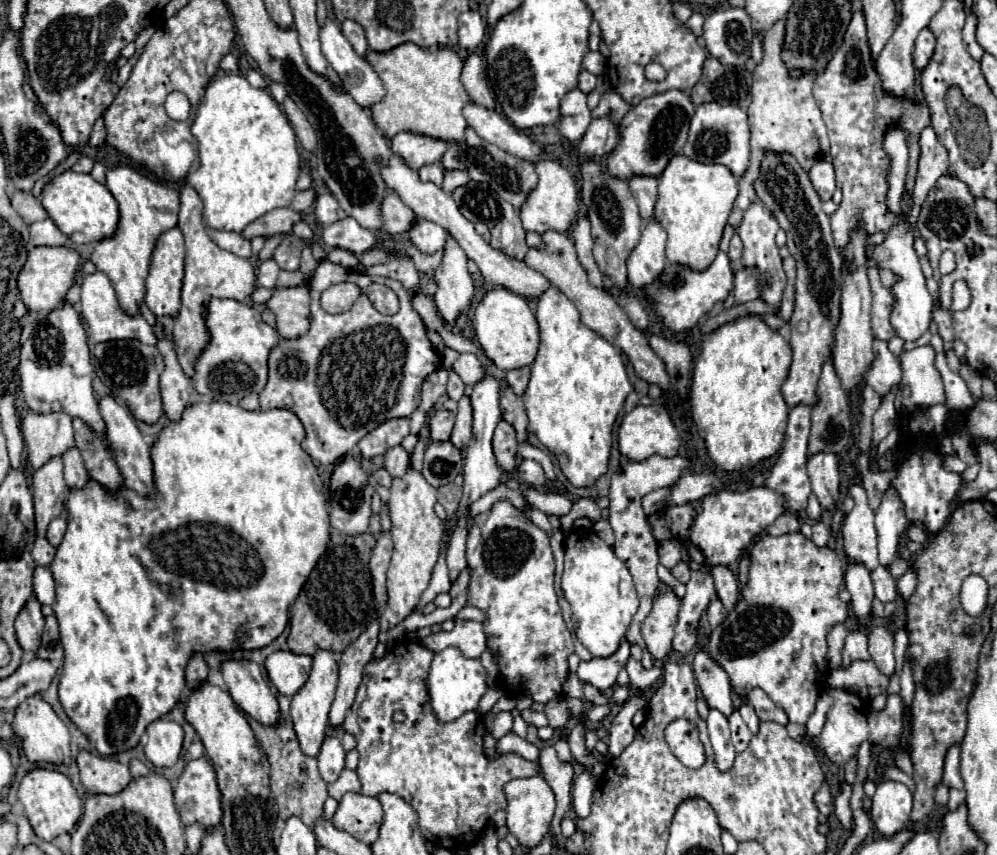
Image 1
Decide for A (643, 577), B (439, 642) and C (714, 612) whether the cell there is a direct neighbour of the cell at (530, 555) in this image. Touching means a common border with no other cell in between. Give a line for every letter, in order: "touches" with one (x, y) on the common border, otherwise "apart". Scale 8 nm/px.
A: apart
B: touches (485, 634)
C: apart

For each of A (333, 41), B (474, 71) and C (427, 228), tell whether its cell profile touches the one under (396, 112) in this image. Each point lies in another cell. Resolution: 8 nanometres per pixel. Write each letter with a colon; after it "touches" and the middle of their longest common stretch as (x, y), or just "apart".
A: touches (381, 81)
B: touches (463, 84)
C: apart

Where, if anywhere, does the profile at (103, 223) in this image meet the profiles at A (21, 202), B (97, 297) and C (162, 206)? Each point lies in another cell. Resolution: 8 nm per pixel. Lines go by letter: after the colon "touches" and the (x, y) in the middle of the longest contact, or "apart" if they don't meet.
A: touches (43, 207)
B: apart
C: touches (118, 214)

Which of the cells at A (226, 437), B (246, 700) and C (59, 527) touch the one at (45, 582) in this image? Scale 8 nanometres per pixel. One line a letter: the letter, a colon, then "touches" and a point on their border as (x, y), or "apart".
A: touches (54, 584)
B: apart
C: apart

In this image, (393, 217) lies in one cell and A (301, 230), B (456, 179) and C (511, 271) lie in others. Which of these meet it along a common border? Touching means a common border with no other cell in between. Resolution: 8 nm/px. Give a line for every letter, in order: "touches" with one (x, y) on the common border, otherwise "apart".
A: apart
B: apart
C: touches (405, 203)

